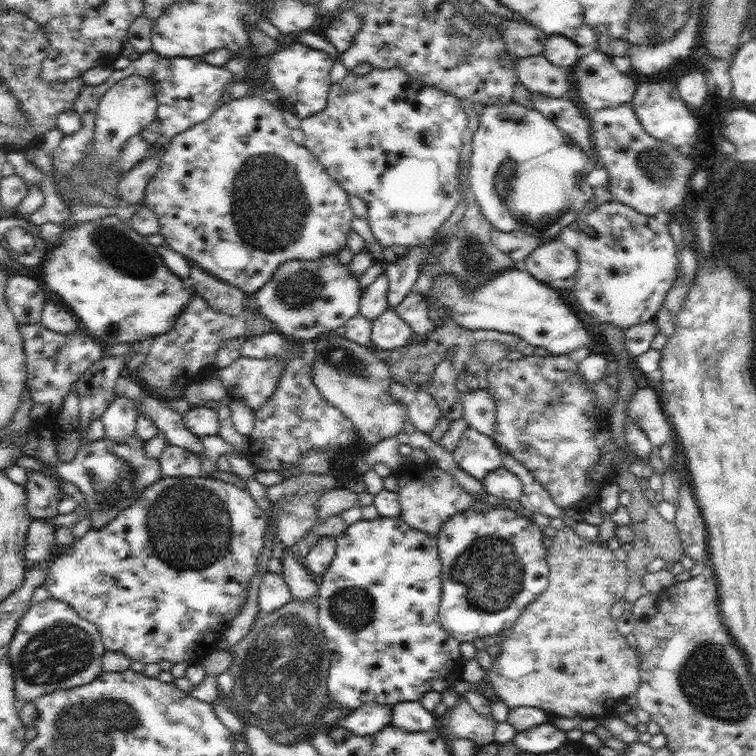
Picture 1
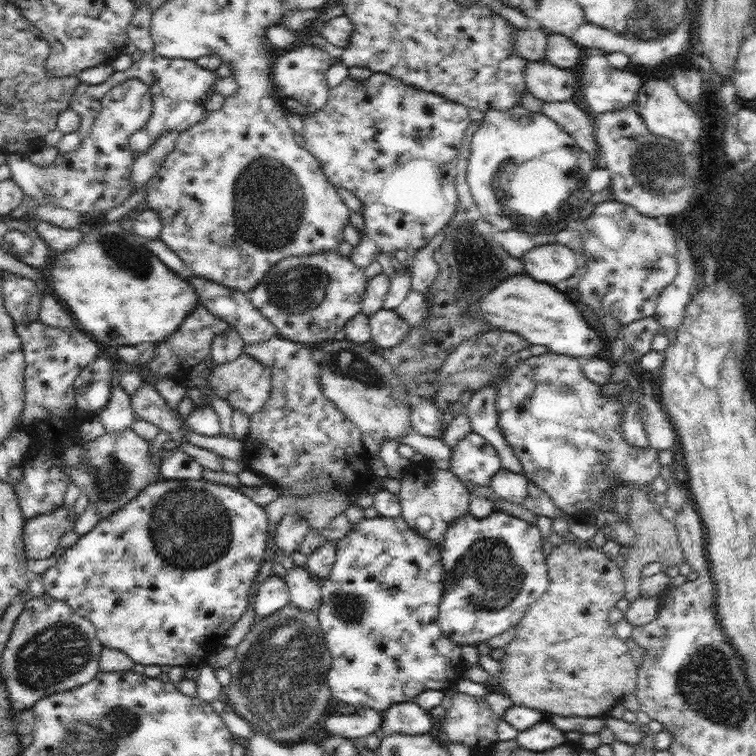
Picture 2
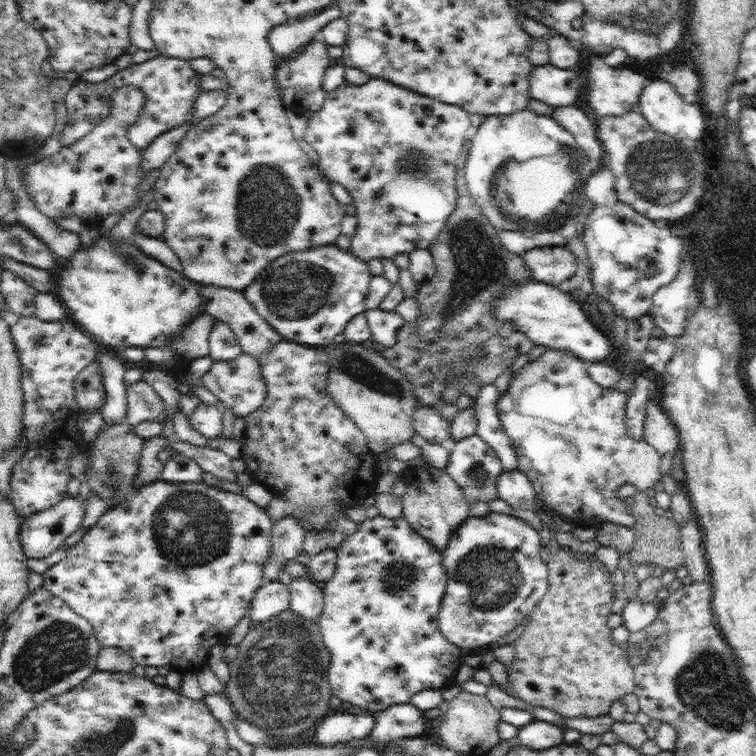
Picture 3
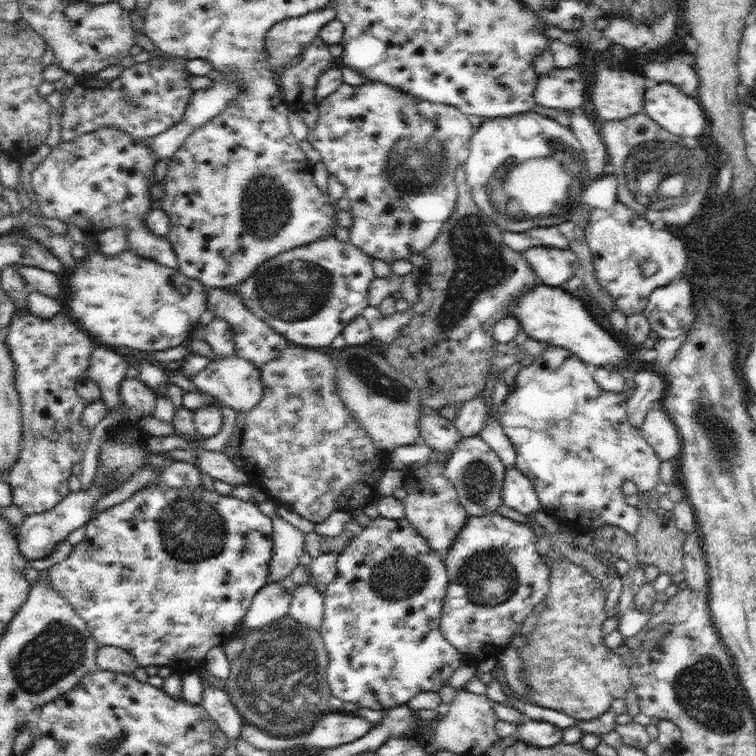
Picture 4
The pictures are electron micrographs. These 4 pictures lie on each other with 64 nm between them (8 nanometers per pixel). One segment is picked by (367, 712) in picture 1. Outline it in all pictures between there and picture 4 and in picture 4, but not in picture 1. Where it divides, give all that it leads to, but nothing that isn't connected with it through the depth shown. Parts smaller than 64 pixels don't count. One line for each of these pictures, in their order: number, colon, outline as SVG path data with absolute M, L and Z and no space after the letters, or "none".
2: M357 708L355 714L327 714L323 722L325 736L345 736L353 740L377 732L383 722L383 712L371 708Z
3: M337 708L331 710L315 728L313 744L331 748L337 744L347 744L353 738L367 738L375 726L375 716L371 714L347 714Z
4: M327 712L321 720L315 722L315 726L311 728L309 734L305 736L297 736L297 738L273 738L273 736L267 736L263 730L255 728L255 726L249 726L247 722L243 722L241 726L241 738L249 744L253 744L255 748L259 750L269 750L269 752L287 752L287 750L295 750L297 746L305 748L305 750L327 750L327 748L335 748L335 746L341 746L341 744L347 744L347 742L355 742L359 740L361 736L367 736L367 732L371 730L371 722L365 720L363 716L355 716L355 714L349 714L349 712Z

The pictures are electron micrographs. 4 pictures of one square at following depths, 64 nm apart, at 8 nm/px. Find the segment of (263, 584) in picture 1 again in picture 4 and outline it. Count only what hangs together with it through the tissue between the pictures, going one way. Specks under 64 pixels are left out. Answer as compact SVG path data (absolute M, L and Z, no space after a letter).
M267 582L251 600L245 618L243 618L243 632L259 630L269 626L277 620L283 620L289 614L291 594L287 594L277 582Z

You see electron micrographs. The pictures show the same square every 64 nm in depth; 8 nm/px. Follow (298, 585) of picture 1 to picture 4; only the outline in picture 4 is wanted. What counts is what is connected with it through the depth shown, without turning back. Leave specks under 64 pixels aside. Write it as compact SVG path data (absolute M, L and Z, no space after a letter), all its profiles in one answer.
M313 582L309 586L295 586L295 592L291 594L289 616L299 626L319 632L323 620L323 596L315 590Z

